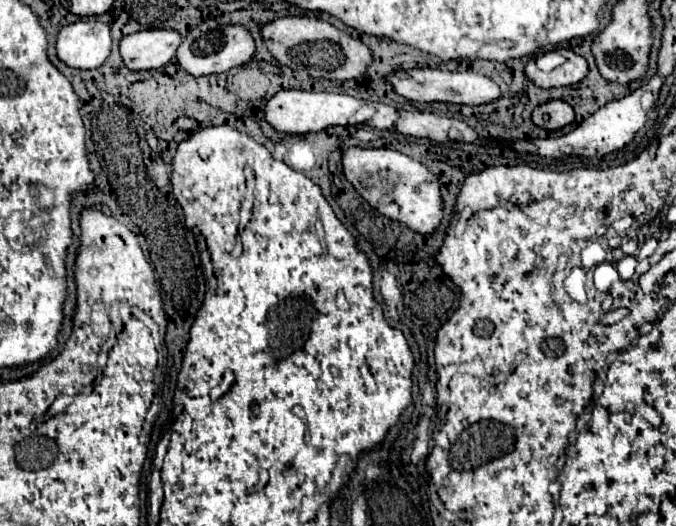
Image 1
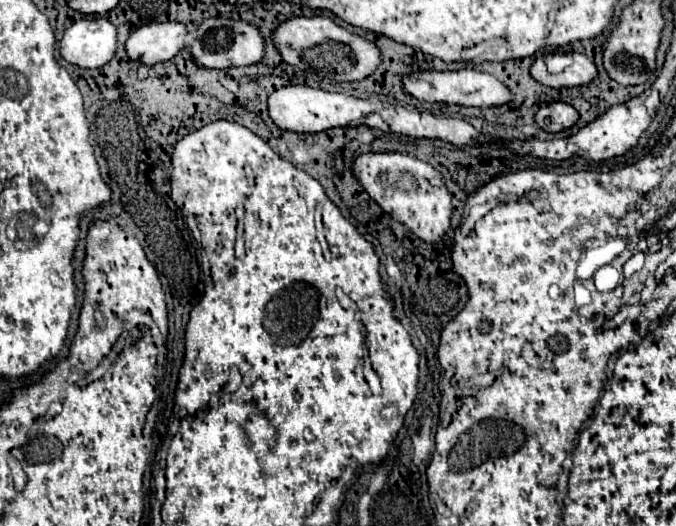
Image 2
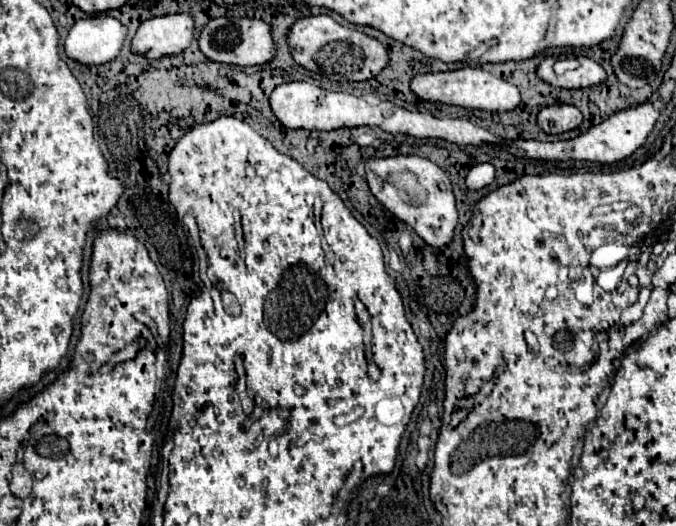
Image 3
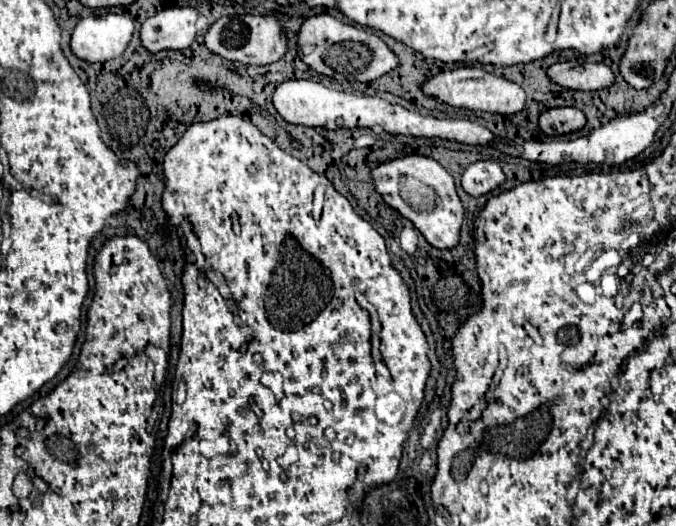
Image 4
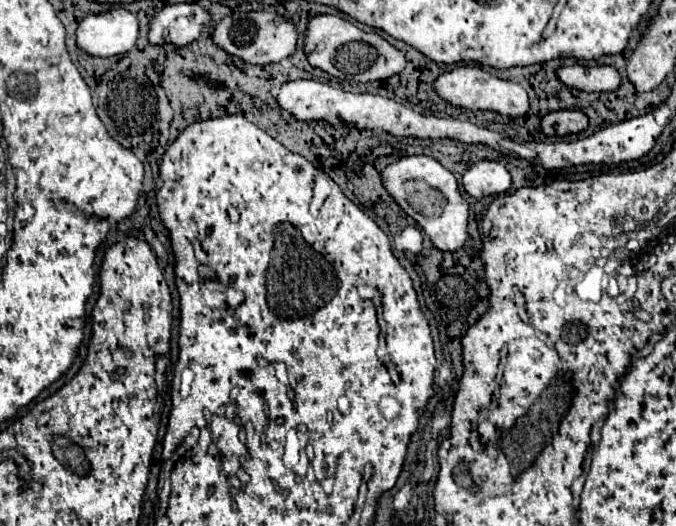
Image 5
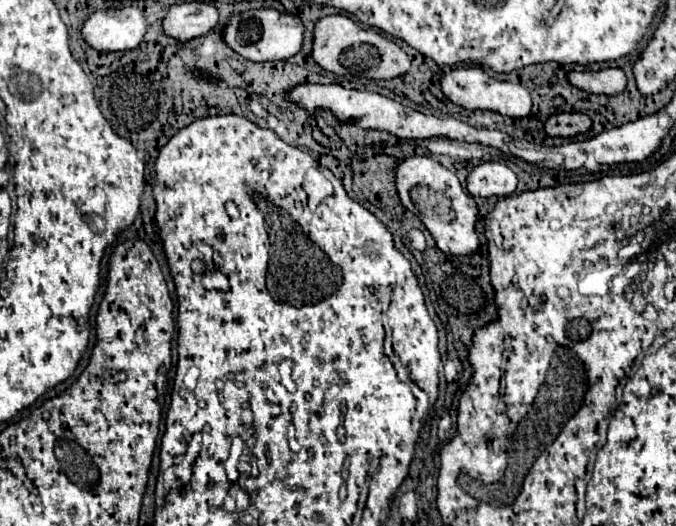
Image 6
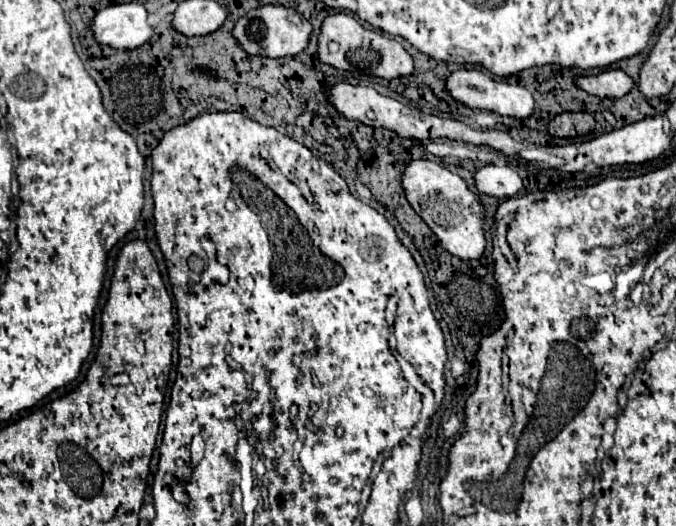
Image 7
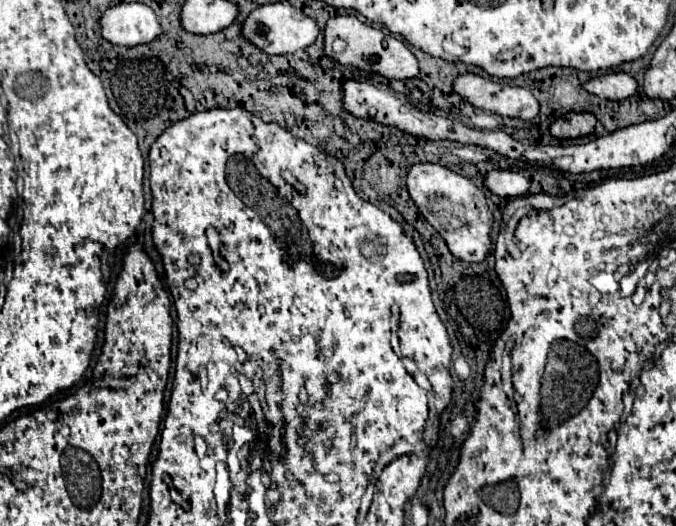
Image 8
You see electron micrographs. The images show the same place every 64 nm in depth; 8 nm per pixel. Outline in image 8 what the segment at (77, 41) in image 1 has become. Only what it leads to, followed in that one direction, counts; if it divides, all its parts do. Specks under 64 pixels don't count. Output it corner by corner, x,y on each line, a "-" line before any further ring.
116,4
100,16
102,38
116,46
140,46
160,34
156,14
146,4

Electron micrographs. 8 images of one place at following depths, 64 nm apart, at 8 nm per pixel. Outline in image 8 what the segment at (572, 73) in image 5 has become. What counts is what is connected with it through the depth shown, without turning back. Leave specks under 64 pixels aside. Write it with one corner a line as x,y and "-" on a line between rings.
610,72
604,76
596,76
584,84
586,92
598,98
608,98
608,100
630,98
636,92
636,88
638,88
636,80
626,72

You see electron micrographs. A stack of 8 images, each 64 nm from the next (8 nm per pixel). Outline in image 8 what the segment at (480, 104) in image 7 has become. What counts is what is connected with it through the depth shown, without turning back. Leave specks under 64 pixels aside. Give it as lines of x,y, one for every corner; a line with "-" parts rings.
460,74
454,80
454,92
480,110
488,110
500,116
532,120
538,116
538,100
530,90
510,86
506,82
494,82
478,74

